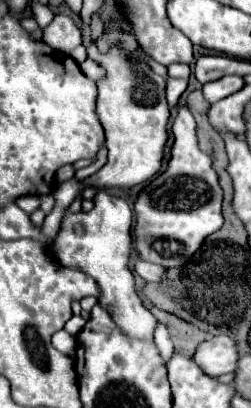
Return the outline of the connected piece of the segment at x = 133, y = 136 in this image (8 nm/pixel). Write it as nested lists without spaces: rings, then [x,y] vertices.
[[[110,20],[104,26],[104,36],[108,50],[100,52],[96,42],[92,42],[86,52],[88,58],[106,70],[106,76],[96,82],[96,114],[106,134],[108,162],[88,178],[90,186],[110,186],[110,188],[132,188],[136,184],[148,182],[158,170],[164,156],[164,144],[168,140],[168,104],[166,104],[166,82],[162,76],[154,74],[146,64],[146,52],[138,44],[136,36],[124,32],[118,22]]]

